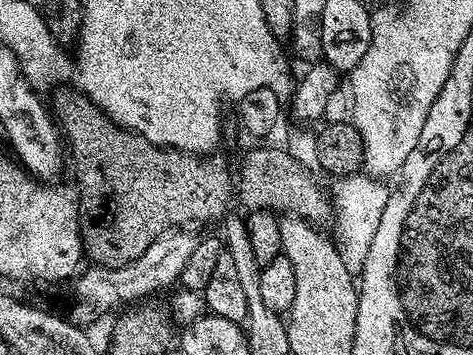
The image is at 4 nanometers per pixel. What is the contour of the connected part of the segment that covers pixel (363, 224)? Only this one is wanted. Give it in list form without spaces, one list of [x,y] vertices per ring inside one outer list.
[[[367,173],[342,175],[333,183],[336,184],[330,187],[330,202],[334,212],[334,220],[336,219],[336,231],[340,234],[338,237],[335,236],[334,242],[340,250],[342,265],[346,265],[346,273],[350,273],[353,277],[358,277],[366,265],[366,253],[370,253],[370,244],[374,242],[374,229],[378,229],[378,224],[382,221],[382,209],[386,209],[386,201],[390,191],[387,186],[384,188],[380,184],[383,182],[377,181]]]

